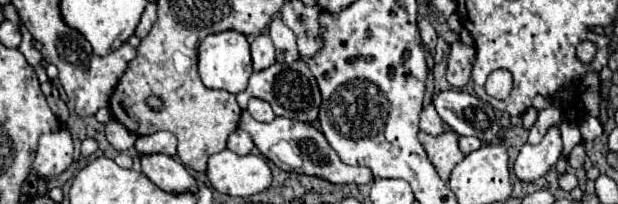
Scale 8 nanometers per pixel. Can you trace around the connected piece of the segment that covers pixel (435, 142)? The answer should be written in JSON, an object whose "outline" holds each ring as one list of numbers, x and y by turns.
{"outline":[[443,131,441,135,427,135,427,133,419,133,419,141,423,145,423,149,429,155,429,161,433,163,433,167,437,169,439,177,443,181,449,179,453,167,465,159,463,151,459,149,459,135,455,131]]}

